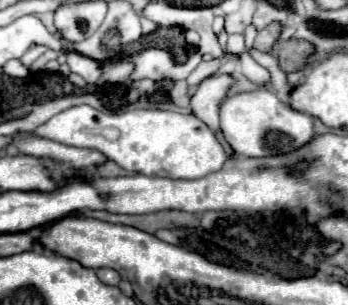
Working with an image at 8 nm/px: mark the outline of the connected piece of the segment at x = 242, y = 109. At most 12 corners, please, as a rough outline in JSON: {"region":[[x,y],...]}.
{"region":[[267,89],[221,105],[223,139],[245,157],[291,153],[313,117]]}

